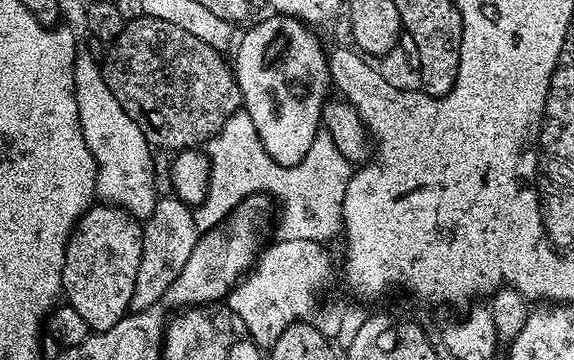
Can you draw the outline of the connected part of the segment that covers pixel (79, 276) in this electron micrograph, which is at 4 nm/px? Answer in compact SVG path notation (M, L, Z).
M102 203L92 204L80 217L63 251L63 287L62 296L67 296L66 304L77 315L81 315L84 326L91 331L111 329L132 308L131 300L137 292L137 273L141 266L144 226L124 209Z

